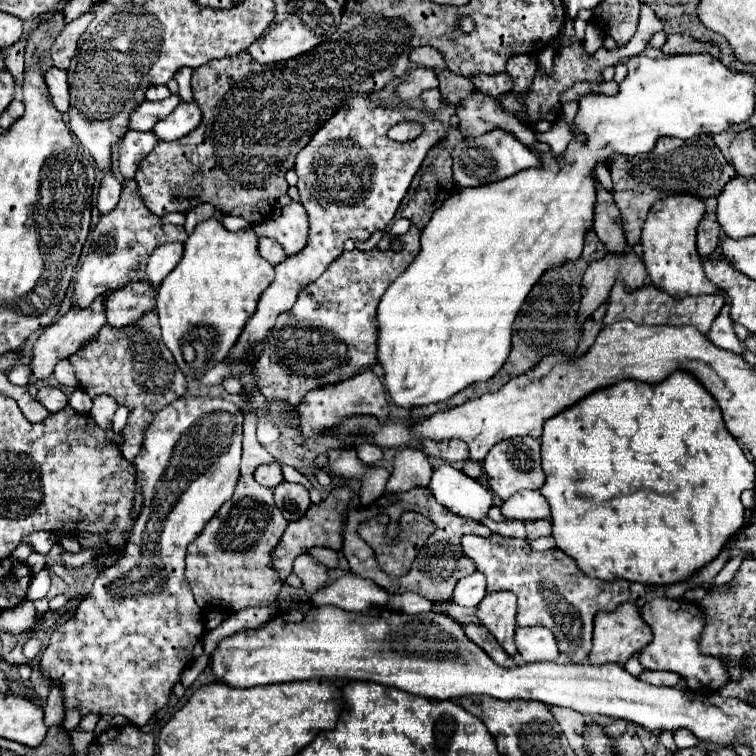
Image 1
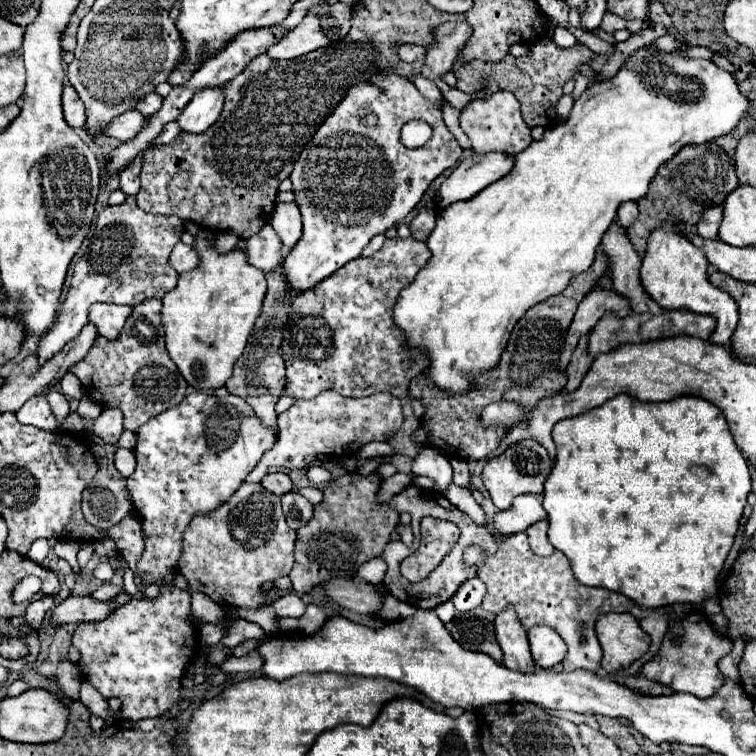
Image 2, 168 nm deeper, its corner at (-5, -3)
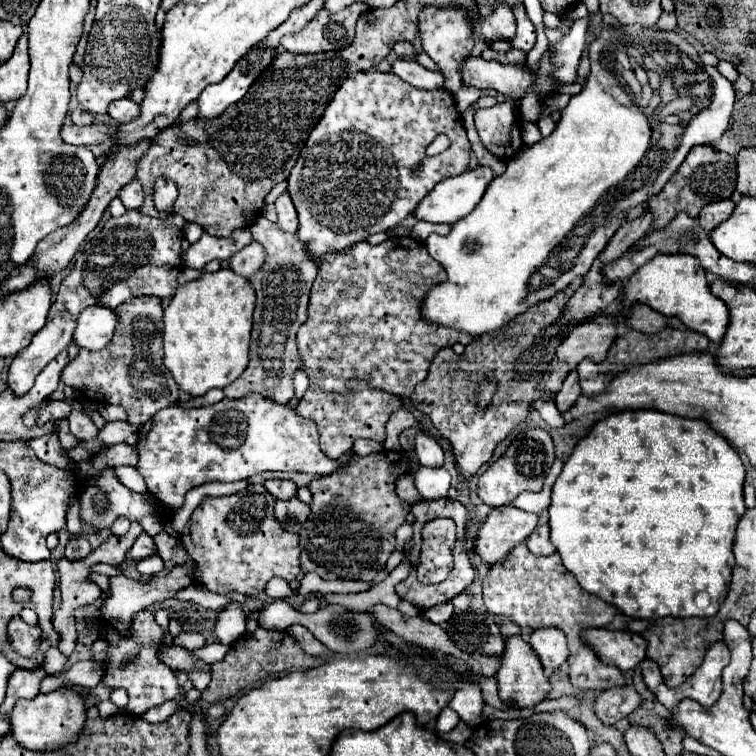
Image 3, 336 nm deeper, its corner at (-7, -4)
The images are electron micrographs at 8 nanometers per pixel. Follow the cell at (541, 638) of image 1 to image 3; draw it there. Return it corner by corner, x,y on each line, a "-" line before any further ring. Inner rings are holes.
538,628
530,634
528,644
546,670
556,670
568,660
566,636
560,628

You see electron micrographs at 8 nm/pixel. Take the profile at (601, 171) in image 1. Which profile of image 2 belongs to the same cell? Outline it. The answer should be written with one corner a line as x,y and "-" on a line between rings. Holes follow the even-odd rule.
628,201
620,205
617,211
617,221
627,229
639,215
639,209
636,202

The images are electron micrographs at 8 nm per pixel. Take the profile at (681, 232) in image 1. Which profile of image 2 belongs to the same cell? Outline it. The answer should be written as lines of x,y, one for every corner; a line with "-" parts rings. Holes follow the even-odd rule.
666,219
660,227
656,227
648,237
648,247
644,253
640,279
650,297
664,309
690,309
694,313
704,313
716,317
716,331
712,333
710,341
722,347
730,345
730,337
734,333
734,321
738,321
738,307
736,301
726,295
724,289
714,287
708,281
708,259
702,255
692,241
676,229
674,219

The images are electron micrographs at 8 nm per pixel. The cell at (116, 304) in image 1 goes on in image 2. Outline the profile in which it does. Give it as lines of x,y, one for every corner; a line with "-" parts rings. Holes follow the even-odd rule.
94,303
90,309
90,323
98,327
98,333
114,339
122,331
128,315
132,313
130,305
114,305
114,303

